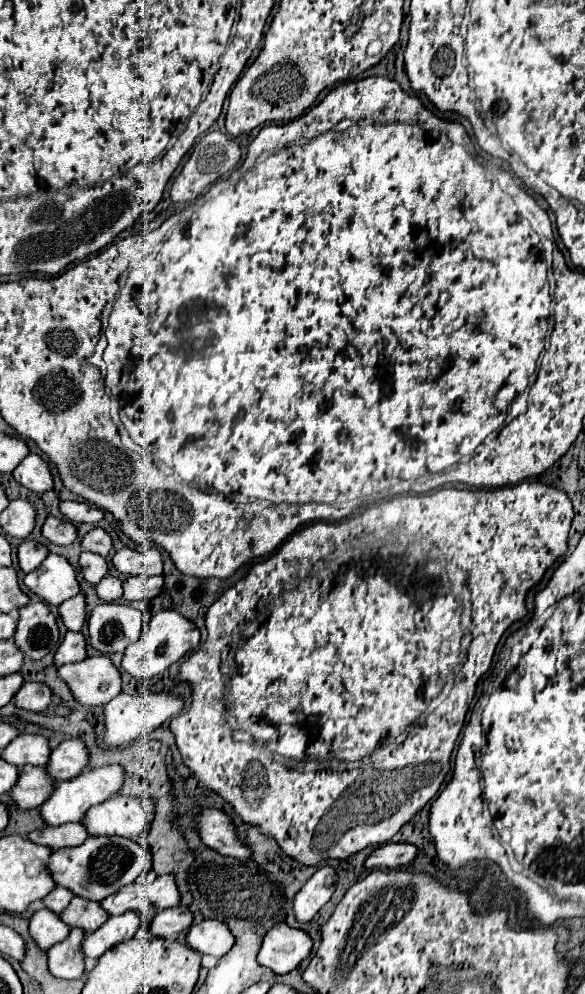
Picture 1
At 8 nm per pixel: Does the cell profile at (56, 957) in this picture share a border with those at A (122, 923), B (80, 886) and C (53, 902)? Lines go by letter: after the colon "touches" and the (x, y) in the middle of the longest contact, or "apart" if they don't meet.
A: touches (81, 945)
B: apart
C: apart

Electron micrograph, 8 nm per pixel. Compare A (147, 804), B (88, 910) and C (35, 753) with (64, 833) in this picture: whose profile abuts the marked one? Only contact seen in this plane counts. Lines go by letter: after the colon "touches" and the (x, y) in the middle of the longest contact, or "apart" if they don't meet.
A: touches (86, 827)
B: apart
C: apart

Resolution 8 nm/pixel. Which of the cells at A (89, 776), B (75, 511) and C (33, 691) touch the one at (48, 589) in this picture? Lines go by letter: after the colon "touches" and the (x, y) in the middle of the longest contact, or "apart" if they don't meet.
A: apart
B: apart
C: apart

